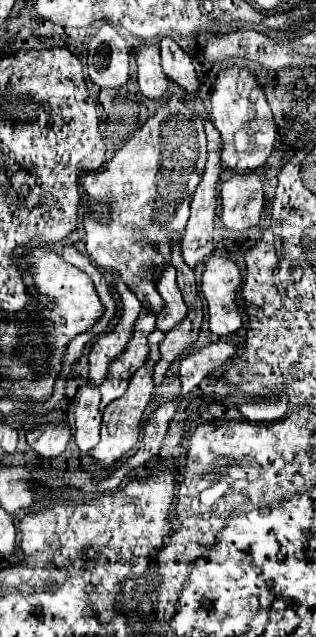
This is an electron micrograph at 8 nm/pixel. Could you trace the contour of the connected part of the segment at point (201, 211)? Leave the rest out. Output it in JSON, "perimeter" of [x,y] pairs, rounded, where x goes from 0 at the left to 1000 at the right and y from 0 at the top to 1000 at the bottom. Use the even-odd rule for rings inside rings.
{"perimeter":[[[658,188],[646,195],[652,201],[652,214],[658,214],[658,254],[652,254],[652,267],[646,267],[646,276],[639,276],[639,286],[627,289],[620,295],[620,305],[608,311],[608,336],[595,342],[595,355],[582,361],[582,370],[570,377],[570,396],[576,396],[576,405],[582,411],[601,418],[601,421],[620,421],[646,405],[658,405],[677,392],[677,370],[671,370],[671,361],[677,361],[677,339],[684,339],[684,292],[690,292],[690,279],[696,279],[696,270],[703,270],[703,261],[696,261],[696,232],[703,232],[703,223],[696,223],[696,210],[684,207],[677,195]]]}

